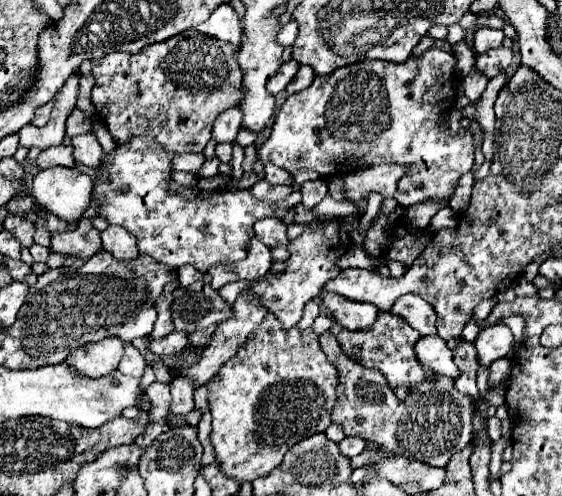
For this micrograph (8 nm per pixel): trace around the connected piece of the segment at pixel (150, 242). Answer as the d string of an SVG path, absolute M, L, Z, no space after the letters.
M148 136L132 138L130 142L116 146L104 180L94 186L94 198L102 200L98 214L106 216L110 224L124 226L132 236L136 236L140 254L146 254L168 268L192 264L196 270L206 272L214 264L238 262L242 256L246 258L248 240L254 236L254 222L268 216L282 218L290 206L300 202L300 192L292 192L286 200L268 204L256 200L250 190L222 192L206 200L182 200L180 196L168 194L170 172L170 154L162 144Z

